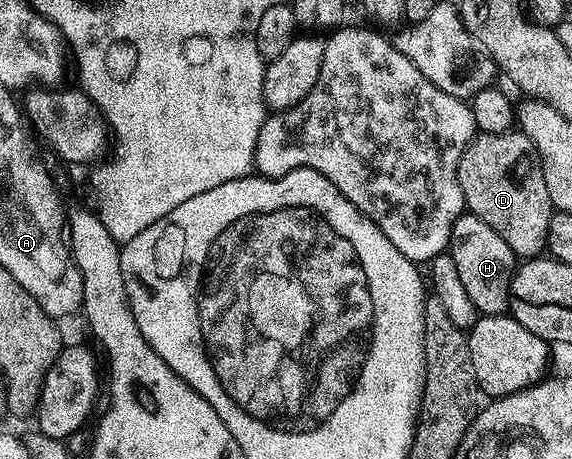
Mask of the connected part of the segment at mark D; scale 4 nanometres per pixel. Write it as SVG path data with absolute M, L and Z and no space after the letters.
M480 133L473 137L464 148L458 163L458 183L462 187L467 212L473 213L482 223L494 227L510 247L510 251L520 259L535 259L545 252L548 243L548 228L554 212L550 191L546 191L546 179L542 163L534 143L525 133Z

